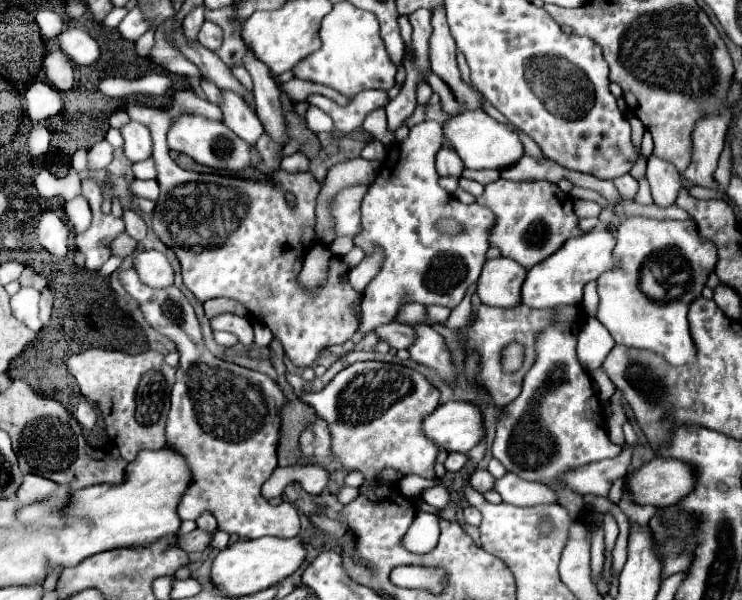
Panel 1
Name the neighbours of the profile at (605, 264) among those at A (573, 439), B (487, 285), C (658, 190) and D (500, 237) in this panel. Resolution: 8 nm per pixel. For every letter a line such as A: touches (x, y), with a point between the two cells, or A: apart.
A: touches (567, 305)
B: touches (521, 286)
C: apart
D: touches (556, 251)

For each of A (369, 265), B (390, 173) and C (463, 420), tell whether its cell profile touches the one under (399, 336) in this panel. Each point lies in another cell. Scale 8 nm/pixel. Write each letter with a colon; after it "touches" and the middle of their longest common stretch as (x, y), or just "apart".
A: apart
B: touches (382, 325)
C: apart

